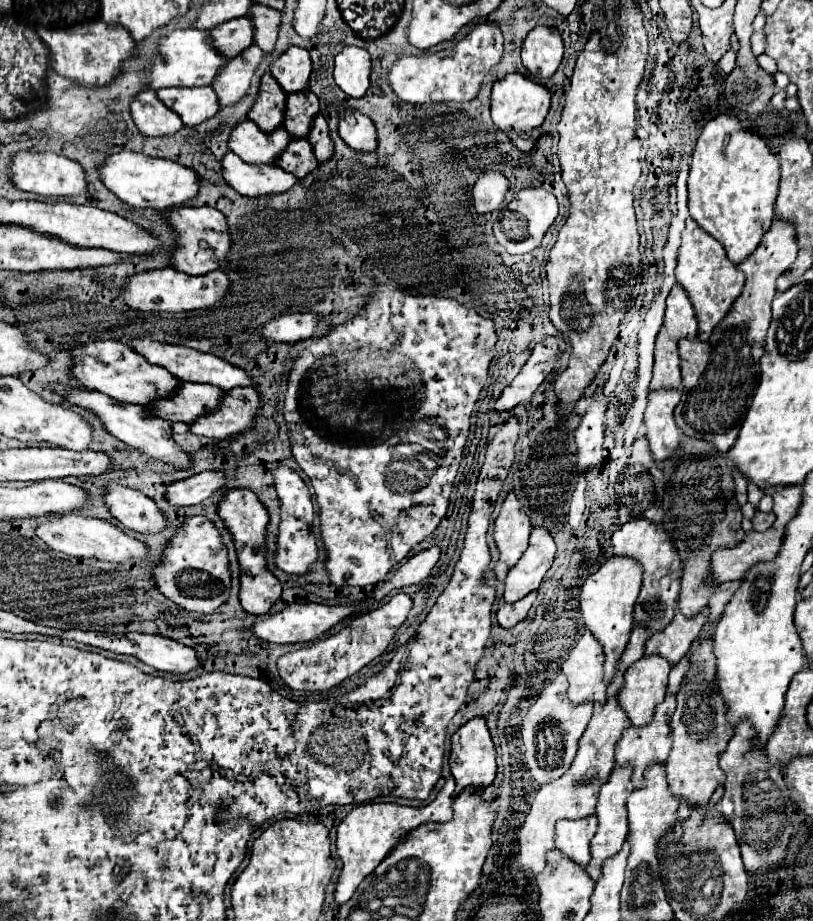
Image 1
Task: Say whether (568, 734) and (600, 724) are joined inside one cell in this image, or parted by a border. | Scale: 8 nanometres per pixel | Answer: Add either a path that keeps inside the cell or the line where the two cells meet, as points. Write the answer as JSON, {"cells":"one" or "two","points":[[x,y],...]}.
{"cells":"two","points":[[574,760],[578,751],[580,738],[584,735],[584,732],[586,731],[587,727]]}

